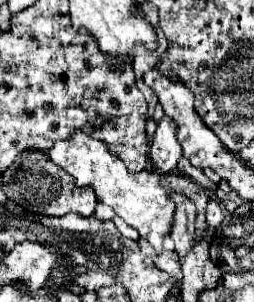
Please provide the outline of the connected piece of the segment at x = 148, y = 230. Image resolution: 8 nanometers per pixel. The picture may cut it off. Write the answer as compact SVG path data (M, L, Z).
M76 133L68 141L58 141L54 143L52 149L44 151L56 165L60 165L66 173L74 177L78 187L92 187L98 201L104 205L110 205L118 217L122 217L130 227L134 227L142 239L150 241L152 247L160 253L162 251L162 241L170 233L172 227L172 215L174 215L174 201L170 199L170 193L184 193L188 199L196 203L196 207L202 207L196 213L196 223L198 223L198 239L204 239L206 235L206 217L204 217L204 207L208 205L210 197L204 189L196 187L190 183L186 177L178 175L158 175L150 171L140 171L140 173L128 173L124 163L110 155L106 145L98 139L92 139L90 135Z

